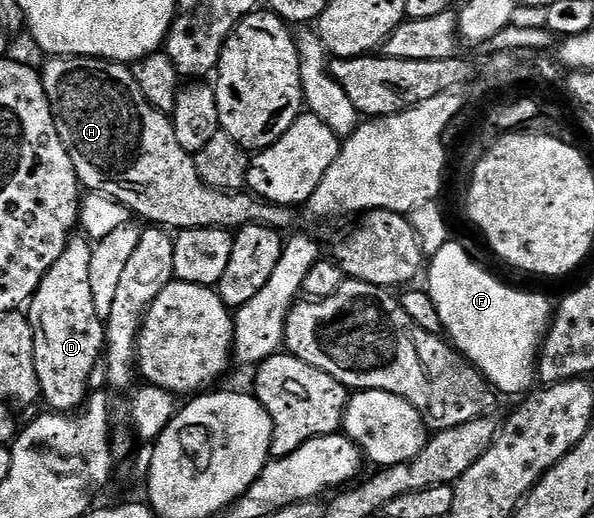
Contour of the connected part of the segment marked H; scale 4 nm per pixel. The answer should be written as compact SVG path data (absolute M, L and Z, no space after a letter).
M56 56L45 61L46 65L41 65L40 75L44 82L44 94L48 94L48 102L52 106L52 118L56 122L56 134L60 134L60 142L64 142L64 150L68 150L68 158L72 158L72 166L76 166L78 182L87 193L98 193L102 196L110 197L117 203L130 209L135 217L143 216L146 222L154 226L161 226L167 230L185 230L187 228L225 228L227 230L237 230L246 224L263 224L269 228L287 230L294 224L295 209L285 208L279 204L268 204L265 200L250 195L249 191L221 192L215 188L210 188L200 178L200 174L194 165L194 156L185 152L181 148L176 138L173 119L167 113L156 110L144 98L138 83L134 81L134 73L125 63L112 60L97 60L95 56Z

